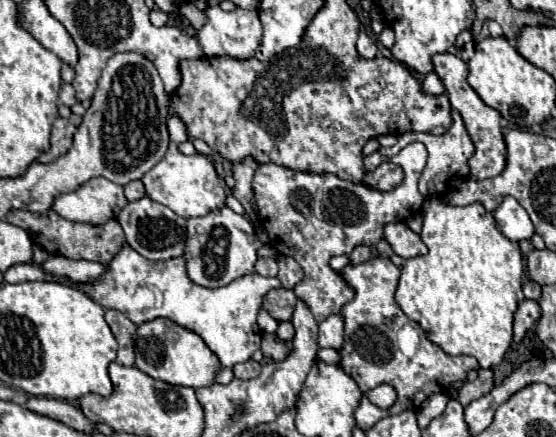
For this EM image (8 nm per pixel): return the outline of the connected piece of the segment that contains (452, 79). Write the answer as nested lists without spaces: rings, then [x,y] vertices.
[[[440,53],[434,57],[434,71],[440,75],[440,79],[446,85],[446,95],[450,97],[452,109],[460,113],[468,135],[474,141],[476,153],[470,157],[470,177],[474,179],[488,179],[488,177],[496,177],[504,171],[506,167],[506,143],[504,143],[504,133],[500,127],[500,113],[492,107],[488,107],[478,93],[468,85],[466,77],[468,77],[468,65],[458,59],[452,53]]]

